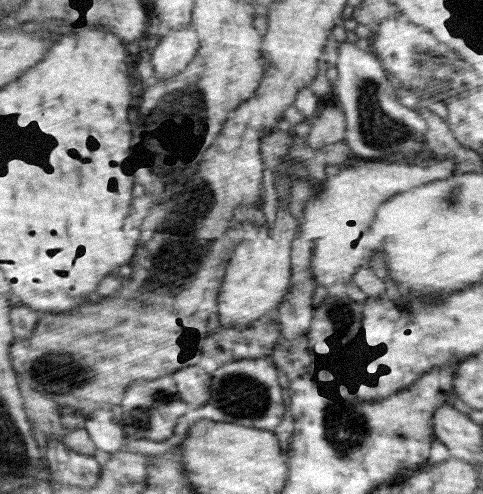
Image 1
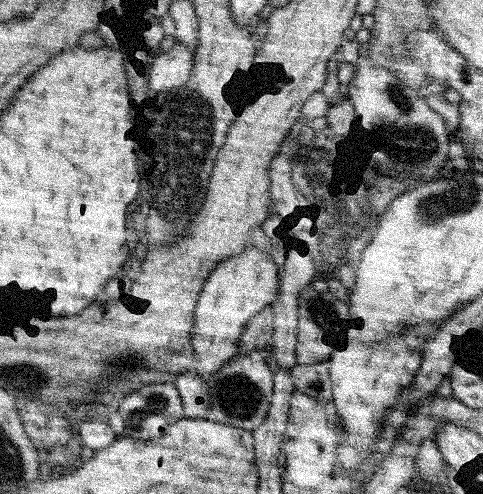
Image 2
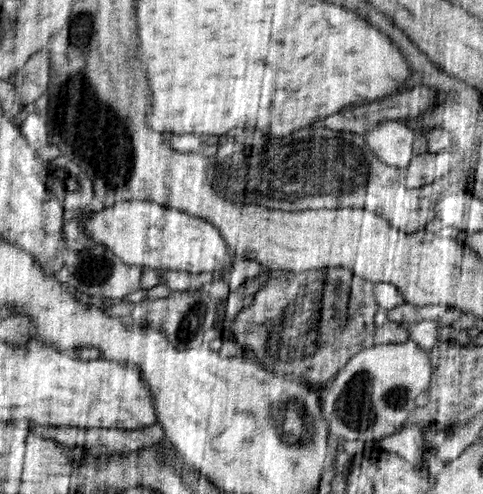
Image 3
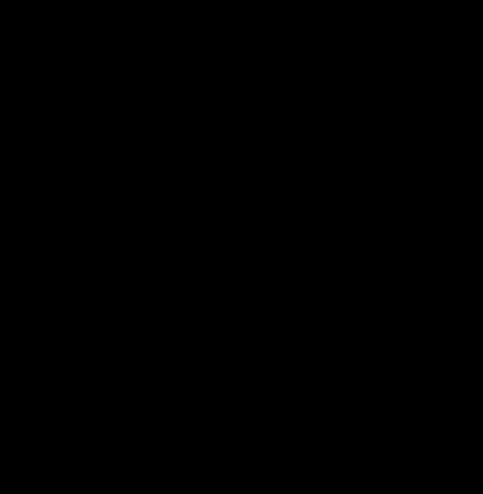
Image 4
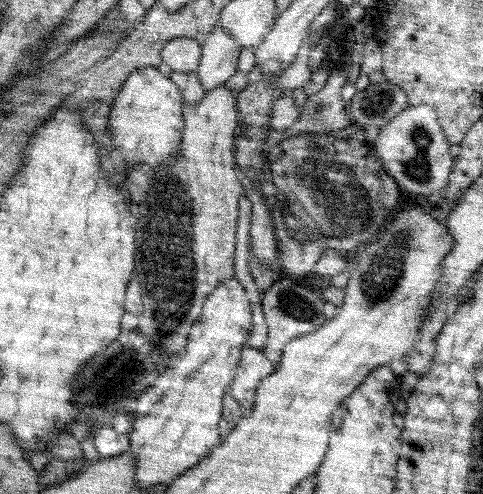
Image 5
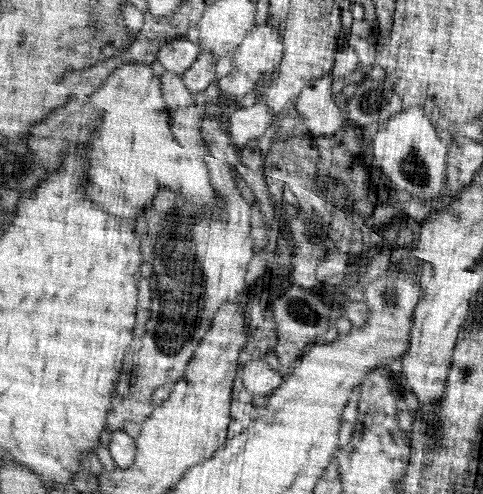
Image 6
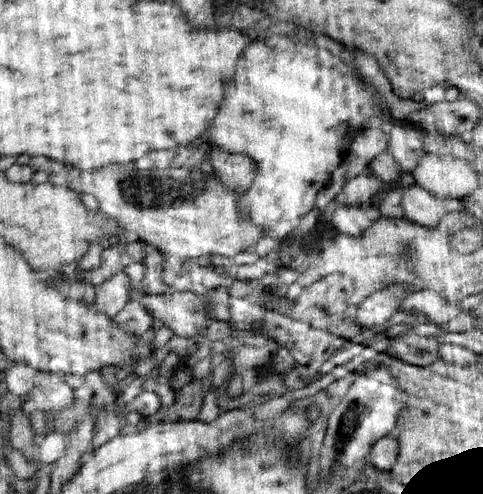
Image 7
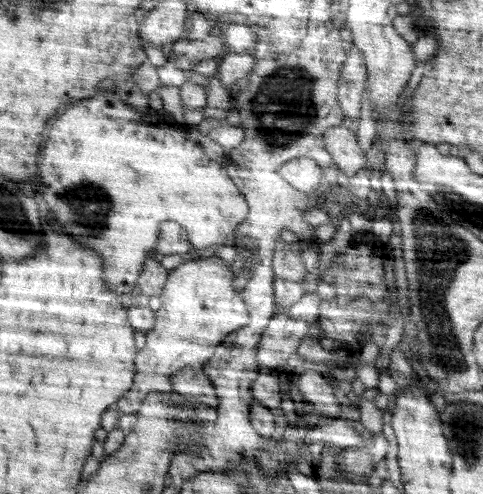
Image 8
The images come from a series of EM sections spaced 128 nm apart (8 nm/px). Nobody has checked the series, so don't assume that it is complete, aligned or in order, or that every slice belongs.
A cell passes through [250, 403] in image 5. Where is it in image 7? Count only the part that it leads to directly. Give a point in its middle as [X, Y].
[111, 297]

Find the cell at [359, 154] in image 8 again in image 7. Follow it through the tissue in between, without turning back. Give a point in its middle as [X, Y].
[379, 309]

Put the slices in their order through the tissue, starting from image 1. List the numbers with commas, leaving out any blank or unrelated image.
1, 2, 3, 5, 6, 7, 8

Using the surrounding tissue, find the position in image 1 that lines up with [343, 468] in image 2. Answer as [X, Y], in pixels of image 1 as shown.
[353, 468]

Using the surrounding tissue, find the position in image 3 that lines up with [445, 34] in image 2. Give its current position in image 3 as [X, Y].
[480, 420]

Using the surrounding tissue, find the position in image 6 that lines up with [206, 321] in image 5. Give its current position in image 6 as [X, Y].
[217, 325]

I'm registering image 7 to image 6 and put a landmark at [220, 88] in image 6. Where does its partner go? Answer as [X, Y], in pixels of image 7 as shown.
[388, 196]

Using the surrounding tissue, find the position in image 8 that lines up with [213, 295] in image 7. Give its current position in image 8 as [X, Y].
[280, 287]

